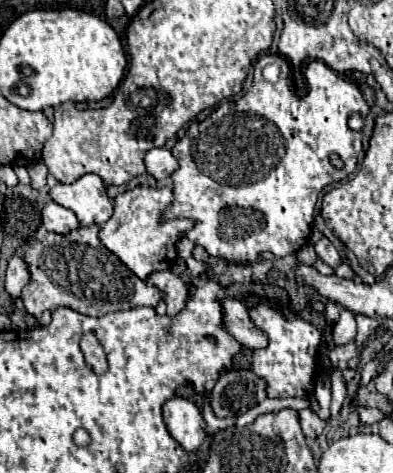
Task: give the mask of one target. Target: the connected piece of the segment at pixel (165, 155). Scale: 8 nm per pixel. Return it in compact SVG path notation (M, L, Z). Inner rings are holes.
M150 149L144 157L144 163L148 173L156 179L166 179L178 169L178 161L168 149Z

